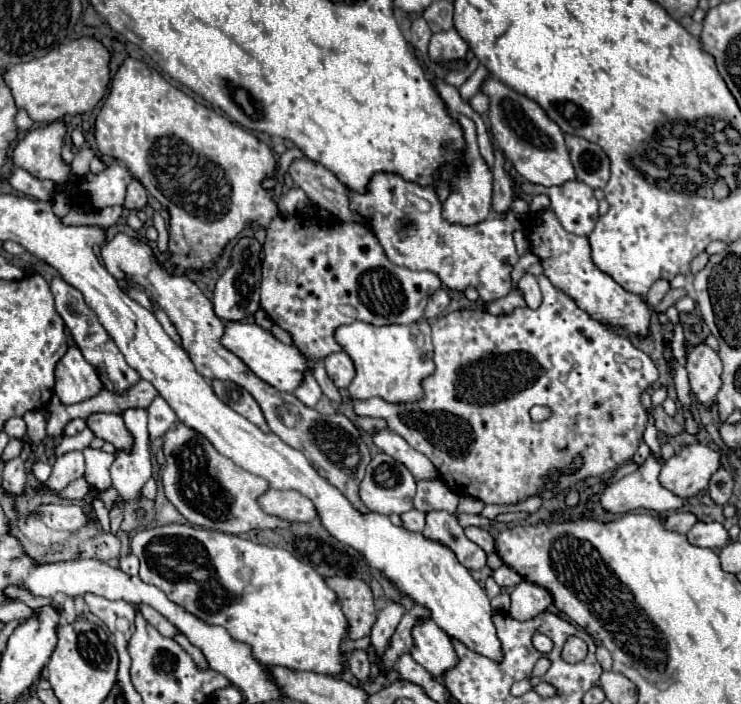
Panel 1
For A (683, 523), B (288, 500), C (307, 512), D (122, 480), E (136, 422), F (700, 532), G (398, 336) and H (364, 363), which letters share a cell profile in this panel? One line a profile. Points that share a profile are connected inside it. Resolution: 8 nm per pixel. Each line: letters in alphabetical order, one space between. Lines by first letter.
A
B C
D E
F
G H

